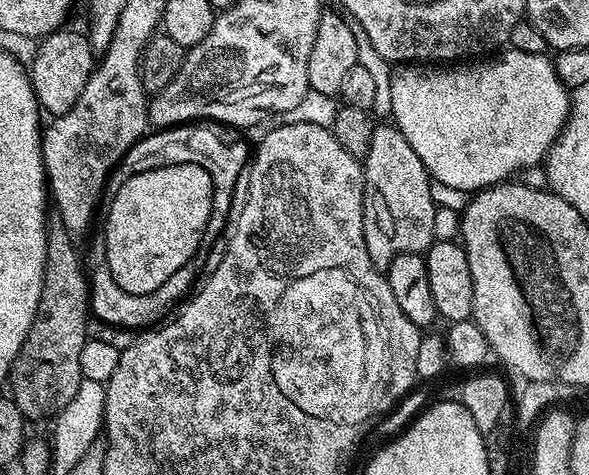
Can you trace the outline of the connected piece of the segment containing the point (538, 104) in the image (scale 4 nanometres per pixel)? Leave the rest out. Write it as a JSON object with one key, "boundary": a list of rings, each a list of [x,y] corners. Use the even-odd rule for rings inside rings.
{"boundary":[[[511,47],[505,48],[496,56],[491,58],[491,60],[493,59],[492,62],[488,62],[488,59],[476,59],[471,63],[453,65],[448,63],[408,63],[397,68],[390,79],[390,99],[392,100],[390,117],[396,128],[402,131],[402,135],[406,135],[406,143],[410,143],[410,147],[414,147],[418,159],[422,159],[428,175],[433,181],[446,183],[446,187],[460,189],[466,194],[486,189],[489,185],[507,182],[511,178],[508,177],[511,173],[519,174],[526,167],[541,164],[547,158],[552,149],[552,144],[558,139],[558,135],[564,132],[564,125],[568,121],[568,110],[572,108],[570,90],[568,86],[562,83],[551,56],[530,55],[527,51],[518,51]]]}

